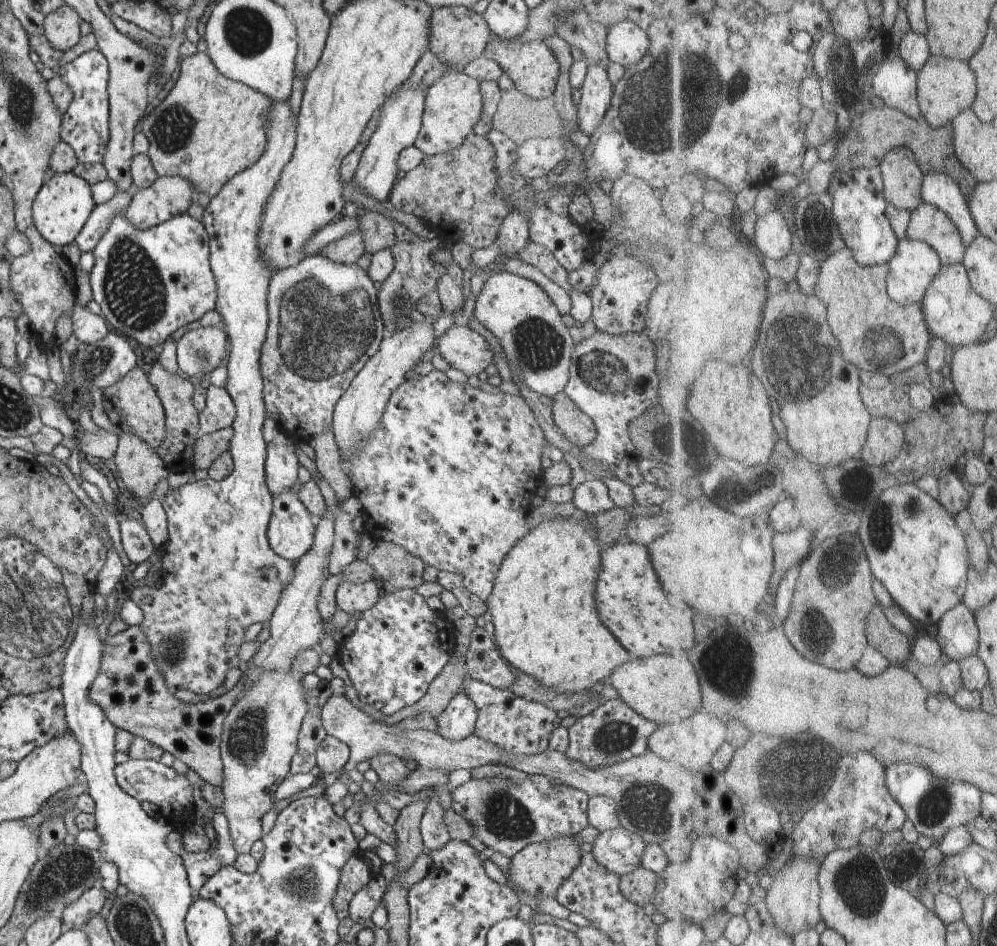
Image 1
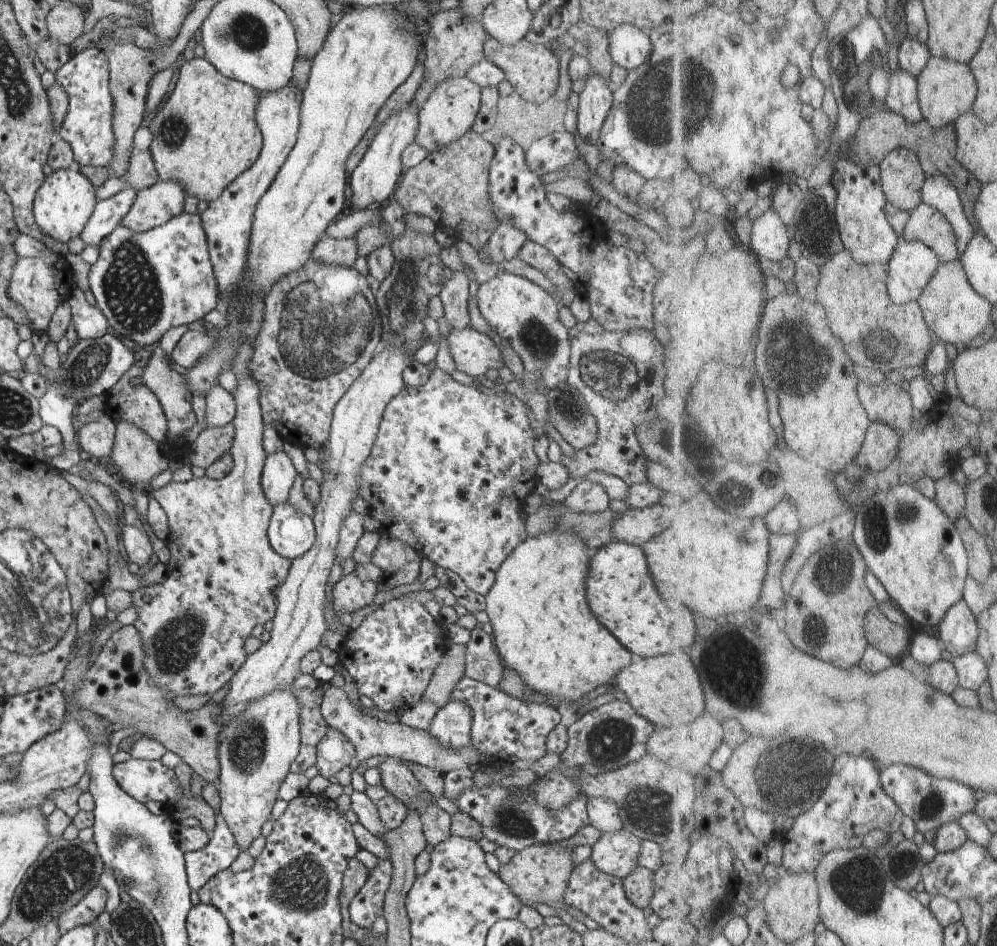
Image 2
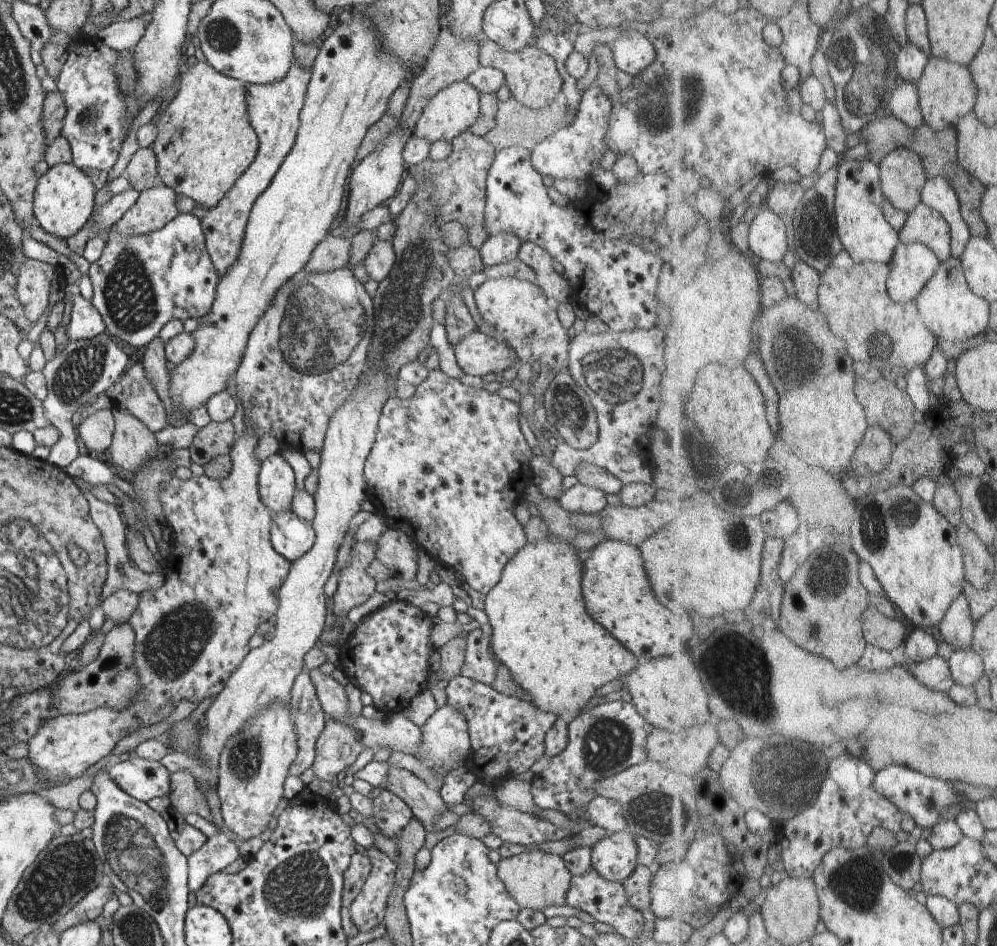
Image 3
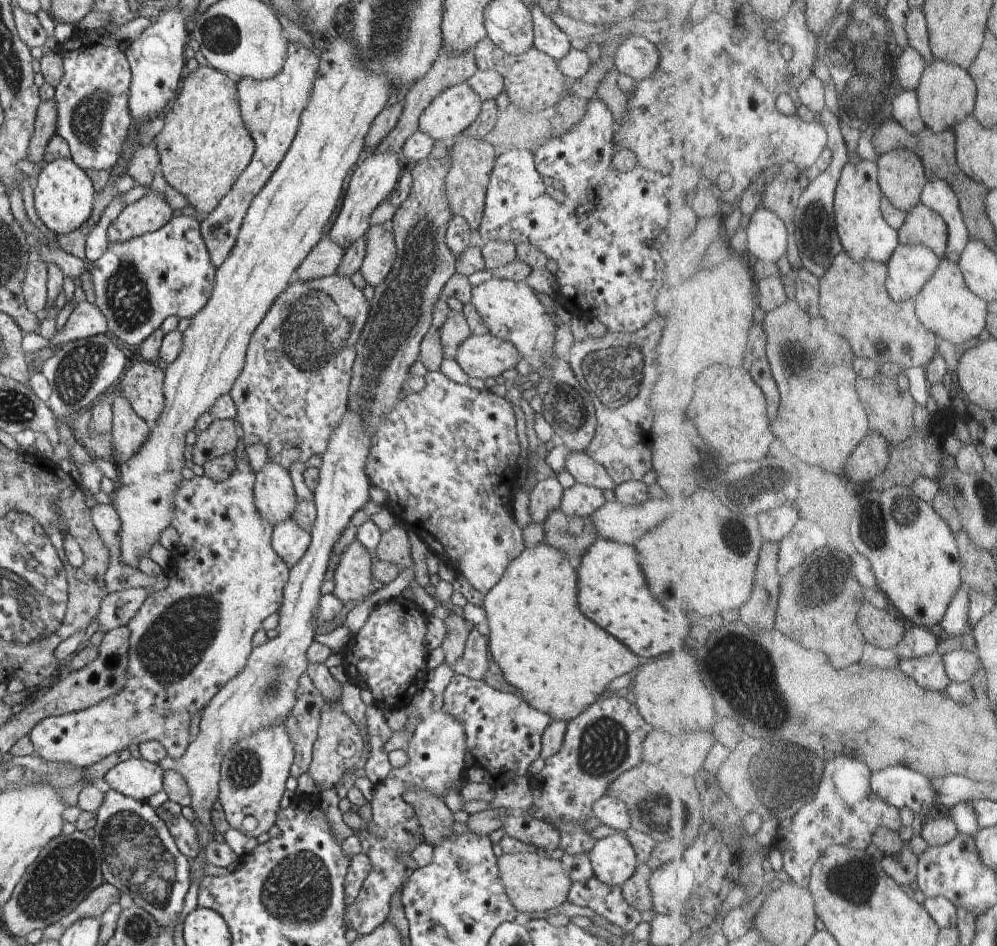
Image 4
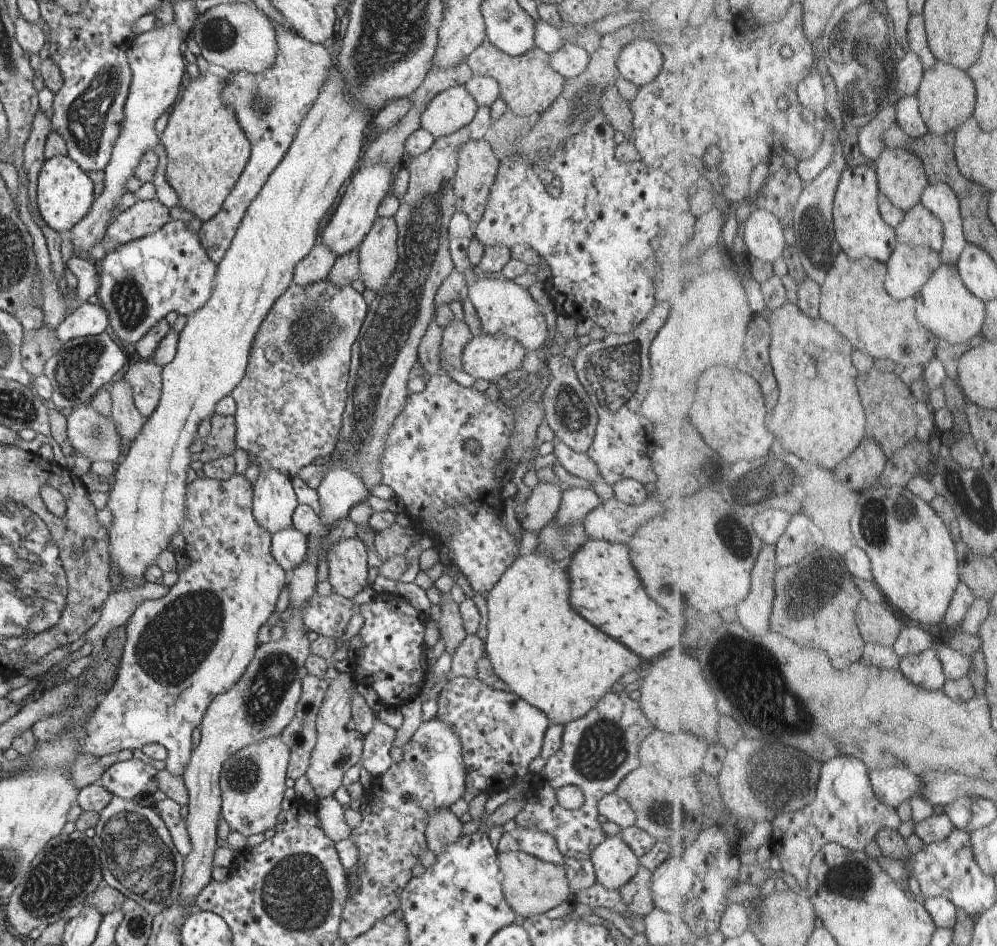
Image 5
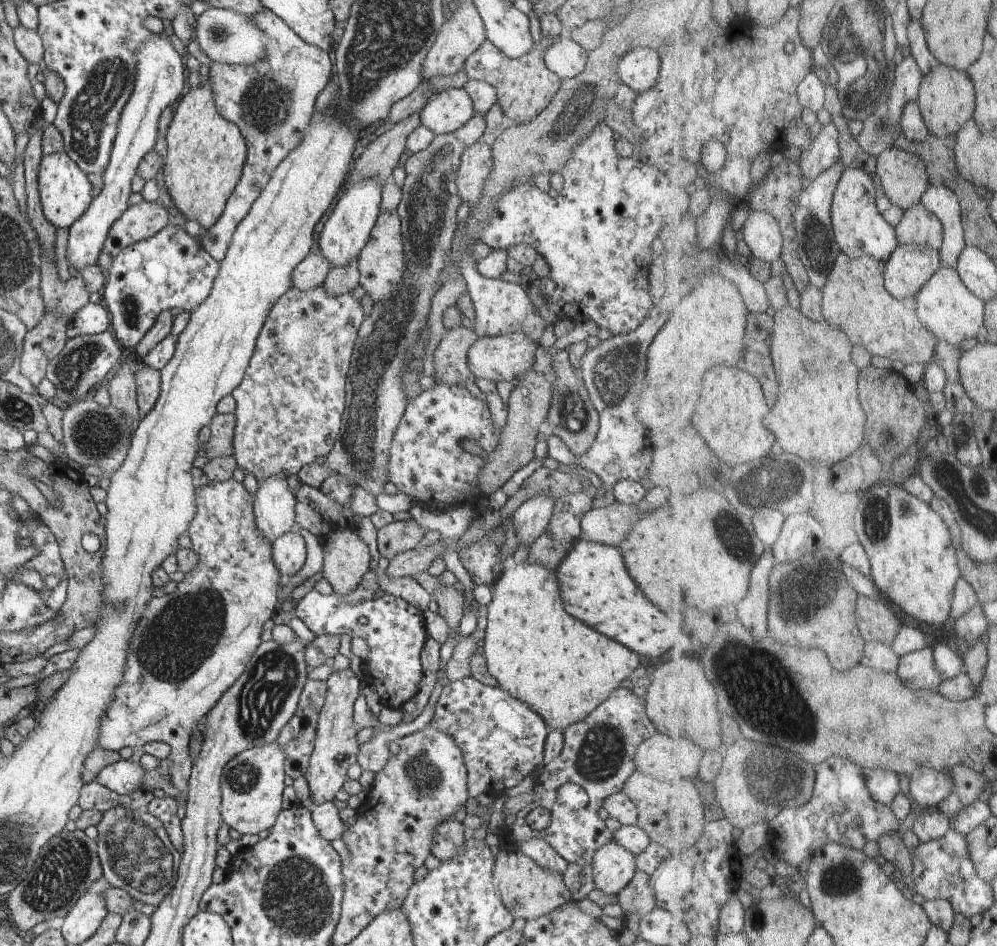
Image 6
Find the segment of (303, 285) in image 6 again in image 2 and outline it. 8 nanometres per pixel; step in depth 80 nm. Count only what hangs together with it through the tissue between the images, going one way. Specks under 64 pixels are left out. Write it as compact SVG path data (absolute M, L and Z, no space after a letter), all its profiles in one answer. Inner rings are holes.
M322 238L311 252L311 259L327 265L352 267L358 258L355 239Z

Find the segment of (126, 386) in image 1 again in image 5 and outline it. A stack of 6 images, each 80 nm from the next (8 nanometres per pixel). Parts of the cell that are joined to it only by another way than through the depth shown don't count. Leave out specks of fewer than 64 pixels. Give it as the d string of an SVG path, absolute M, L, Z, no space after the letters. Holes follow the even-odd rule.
M144 359L130 366L124 374L123 379L132 390L134 406L145 419L158 408L162 394L162 370L153 361Z

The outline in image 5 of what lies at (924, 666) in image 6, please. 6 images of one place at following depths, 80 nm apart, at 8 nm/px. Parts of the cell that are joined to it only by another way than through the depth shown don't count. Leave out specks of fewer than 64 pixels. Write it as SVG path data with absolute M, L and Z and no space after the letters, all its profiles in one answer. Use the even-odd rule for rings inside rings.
M938 647L905 657L900 669L911 681L927 689L943 689L950 679Z

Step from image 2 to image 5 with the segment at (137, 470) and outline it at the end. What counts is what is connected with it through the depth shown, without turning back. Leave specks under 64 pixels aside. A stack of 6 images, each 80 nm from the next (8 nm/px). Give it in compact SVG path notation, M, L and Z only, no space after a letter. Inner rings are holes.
M116 380L107 389L112 402L110 417L126 452L132 442L136 440L136 436L140 434L140 430L144 428L146 419L135 408L132 390L126 380Z

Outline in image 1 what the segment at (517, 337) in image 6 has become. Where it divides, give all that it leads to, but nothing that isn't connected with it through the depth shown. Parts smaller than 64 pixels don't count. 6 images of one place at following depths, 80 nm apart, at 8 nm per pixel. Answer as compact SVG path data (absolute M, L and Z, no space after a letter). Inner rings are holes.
M452 325L438 342L440 354L451 367L462 370L468 377L476 376L494 362L492 345L469 325Z

